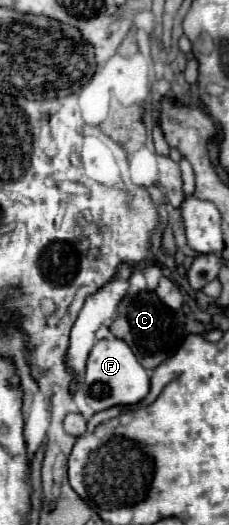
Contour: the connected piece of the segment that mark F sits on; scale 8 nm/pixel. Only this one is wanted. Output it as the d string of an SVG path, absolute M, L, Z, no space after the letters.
M113 335L95 343L87 357L87 369L83 379L83 395L93 411L103 411L113 405L133 405L139 403L149 393L149 373L139 365L137 357L129 345Z

